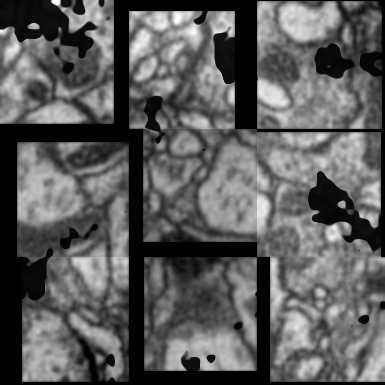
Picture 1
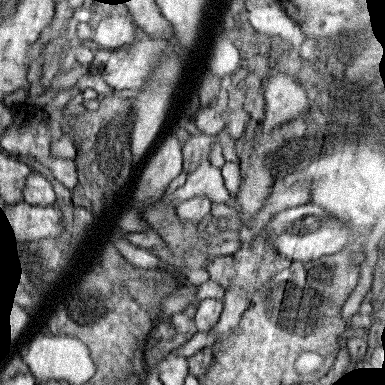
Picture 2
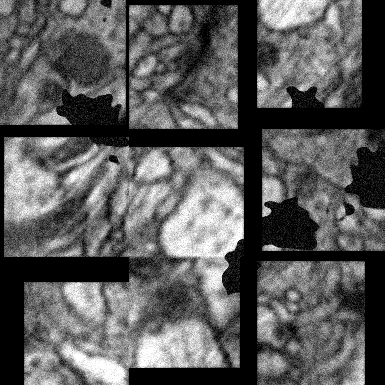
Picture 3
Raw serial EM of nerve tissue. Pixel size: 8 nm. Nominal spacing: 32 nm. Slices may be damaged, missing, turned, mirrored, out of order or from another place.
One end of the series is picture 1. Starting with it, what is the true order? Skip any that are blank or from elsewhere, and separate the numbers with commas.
1, 3, 2

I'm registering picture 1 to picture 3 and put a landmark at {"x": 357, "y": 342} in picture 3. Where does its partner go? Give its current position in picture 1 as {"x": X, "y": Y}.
{"x": 381, "y": 320}

